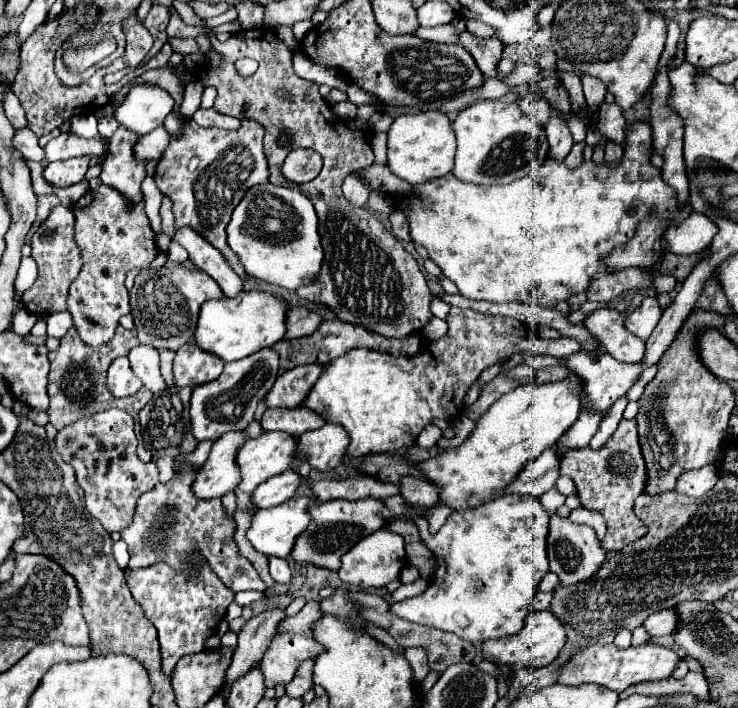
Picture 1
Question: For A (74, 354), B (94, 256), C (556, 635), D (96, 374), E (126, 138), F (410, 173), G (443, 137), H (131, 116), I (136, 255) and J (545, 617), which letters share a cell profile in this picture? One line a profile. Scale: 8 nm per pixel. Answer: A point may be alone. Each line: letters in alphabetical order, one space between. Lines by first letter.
A D
B I
C J
E
F G
H

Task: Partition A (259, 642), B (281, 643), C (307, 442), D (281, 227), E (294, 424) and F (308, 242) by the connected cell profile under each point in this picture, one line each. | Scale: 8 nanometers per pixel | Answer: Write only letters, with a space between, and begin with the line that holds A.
A
B
C
D F
E

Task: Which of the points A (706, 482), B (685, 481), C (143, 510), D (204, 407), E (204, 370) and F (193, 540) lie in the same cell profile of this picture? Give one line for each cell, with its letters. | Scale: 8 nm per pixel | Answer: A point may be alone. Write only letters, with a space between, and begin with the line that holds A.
A B
C F
D
E

